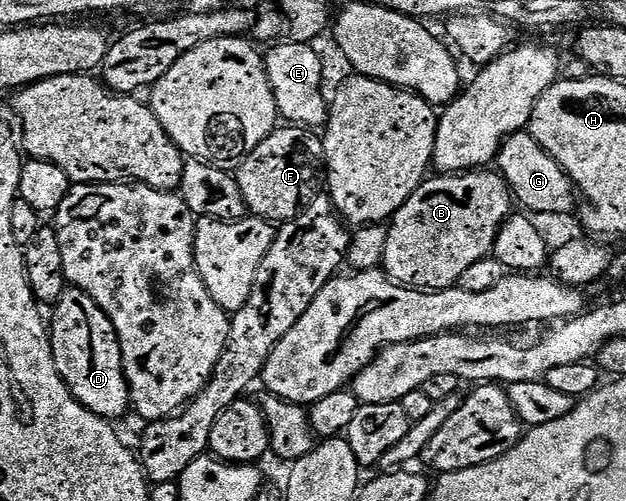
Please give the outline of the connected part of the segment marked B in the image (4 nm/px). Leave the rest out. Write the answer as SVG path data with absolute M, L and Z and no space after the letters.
M498 171L432 175L413 190L405 206L391 217L382 271L390 280L407 288L456 287L462 281L459 279L494 249L500 226L512 215L511 204L511 187Z

